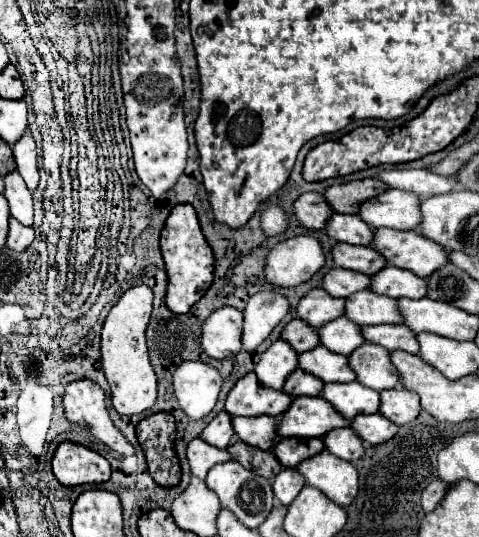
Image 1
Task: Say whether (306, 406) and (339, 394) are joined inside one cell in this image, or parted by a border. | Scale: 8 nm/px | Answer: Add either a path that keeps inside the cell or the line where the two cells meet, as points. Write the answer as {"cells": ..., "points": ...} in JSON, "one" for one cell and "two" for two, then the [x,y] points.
{"cells":"two","points":[[319,396],[321,400],[328,401],[332,405],[333,410],[343,420],[348,420],[349,422]]}

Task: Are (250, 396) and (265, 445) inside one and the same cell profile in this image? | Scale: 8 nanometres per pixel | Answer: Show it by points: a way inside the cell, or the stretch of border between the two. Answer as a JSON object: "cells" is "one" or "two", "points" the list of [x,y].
{"cells":"two","points":[[231,416],[259,417],[260,415],[271,415],[272,417],[277,418]]}

